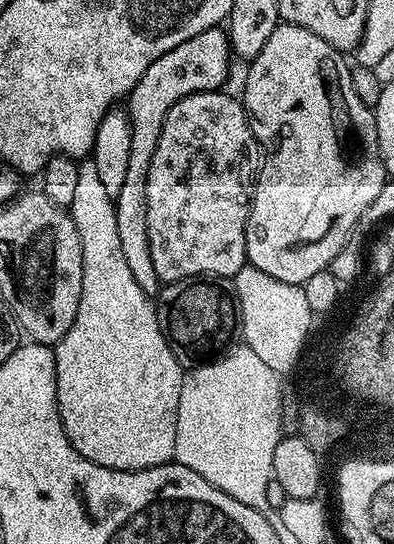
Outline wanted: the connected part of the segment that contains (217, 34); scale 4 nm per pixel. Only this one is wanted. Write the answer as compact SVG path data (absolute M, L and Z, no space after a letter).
M223 26L211 27L198 33L198 37L190 37L190 41L182 41L182 45L170 49L170 53L162 53L162 57L158 57L158 61L154 61L154 65L150 65L150 69L142 73L138 85L134 85L132 92L126 96L126 110L130 117L130 170L126 173L126 182L122 184L122 193L114 196L118 237L134 282L147 295L159 295L162 286L158 269L154 269L154 257L150 257L146 185L150 161L154 161L154 149L158 149L158 137L162 137L166 113L170 113L170 109L174 109L178 101L194 93L221 90L228 79L228 66L231 63L234 63L234 56L228 43L227 30Z

